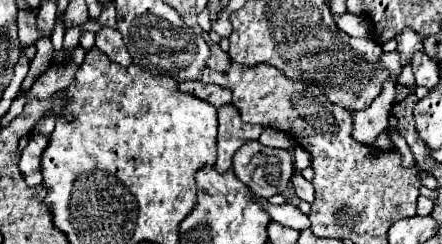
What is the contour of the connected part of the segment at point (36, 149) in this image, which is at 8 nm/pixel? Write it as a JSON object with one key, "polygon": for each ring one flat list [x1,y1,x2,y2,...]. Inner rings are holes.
{"polygon":[[33,136,29,144,25,146,19,162,19,170,29,186,43,184,43,174,41,174,41,154,47,146,49,136]]}

